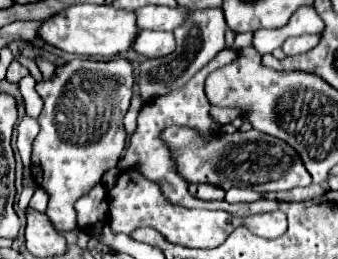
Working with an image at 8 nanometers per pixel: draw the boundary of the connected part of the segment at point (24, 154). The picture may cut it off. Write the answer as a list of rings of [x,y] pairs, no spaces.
[[[25,113],[25,117],[19,121],[19,127],[17,127],[17,149],[25,167],[31,163],[31,145],[37,133],[39,133],[39,121]]]

